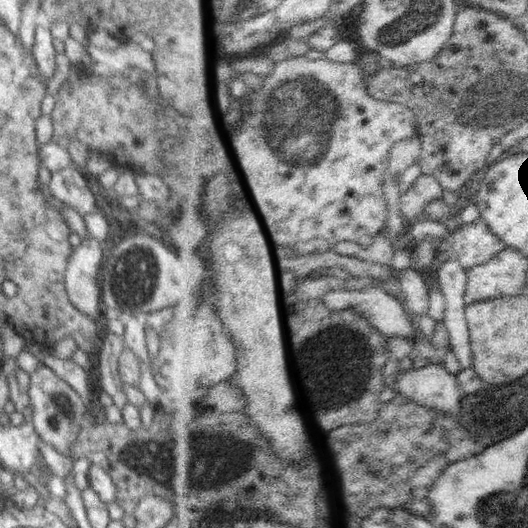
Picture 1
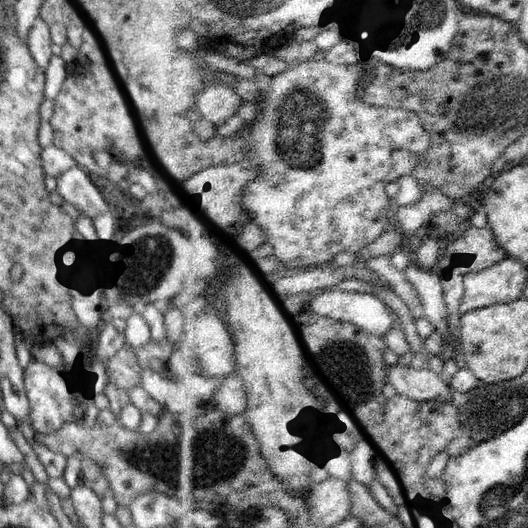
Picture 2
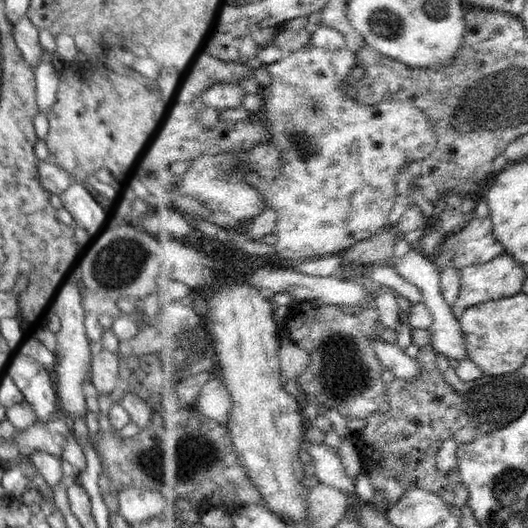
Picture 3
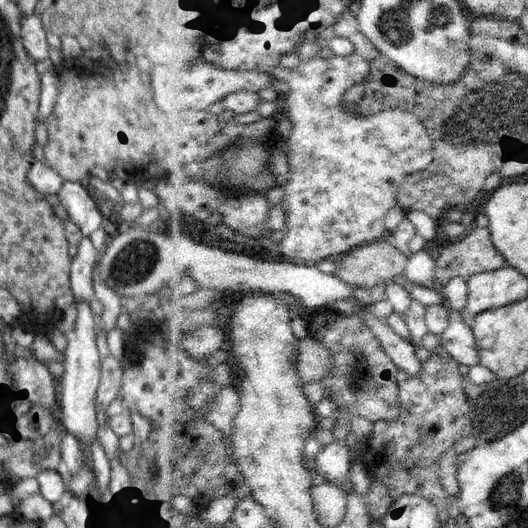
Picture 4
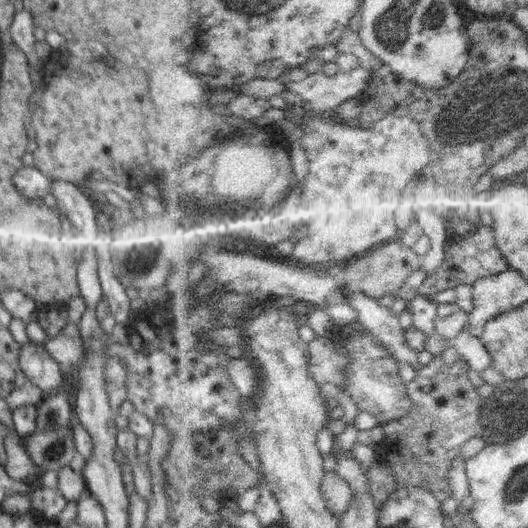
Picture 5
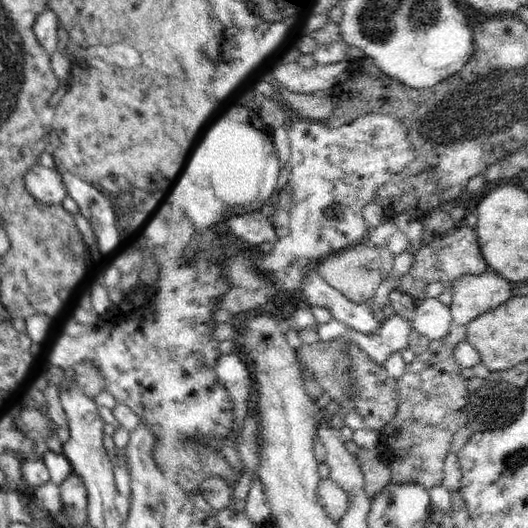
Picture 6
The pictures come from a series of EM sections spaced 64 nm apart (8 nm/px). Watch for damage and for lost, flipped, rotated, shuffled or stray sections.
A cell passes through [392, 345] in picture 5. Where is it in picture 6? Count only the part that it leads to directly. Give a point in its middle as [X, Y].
[318, 291]

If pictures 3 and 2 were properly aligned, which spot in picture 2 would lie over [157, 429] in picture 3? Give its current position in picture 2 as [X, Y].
[173, 429]

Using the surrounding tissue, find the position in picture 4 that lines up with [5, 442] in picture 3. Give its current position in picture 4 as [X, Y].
[8, 457]

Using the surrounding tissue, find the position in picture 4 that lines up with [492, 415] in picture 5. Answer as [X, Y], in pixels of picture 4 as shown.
[483, 413]

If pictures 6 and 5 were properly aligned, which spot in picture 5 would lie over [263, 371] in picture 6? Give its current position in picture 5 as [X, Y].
[275, 370]

